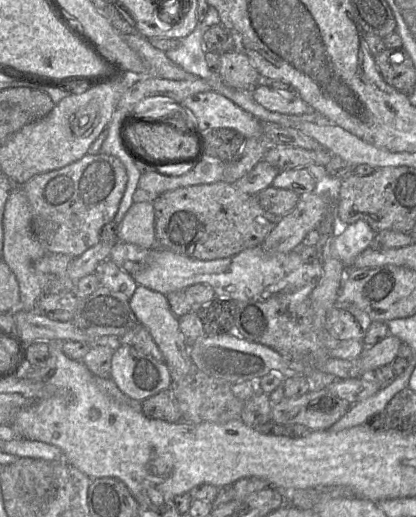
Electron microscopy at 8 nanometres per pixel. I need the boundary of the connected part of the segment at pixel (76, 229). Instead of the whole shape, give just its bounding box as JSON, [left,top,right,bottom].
[21,154,128,257]

